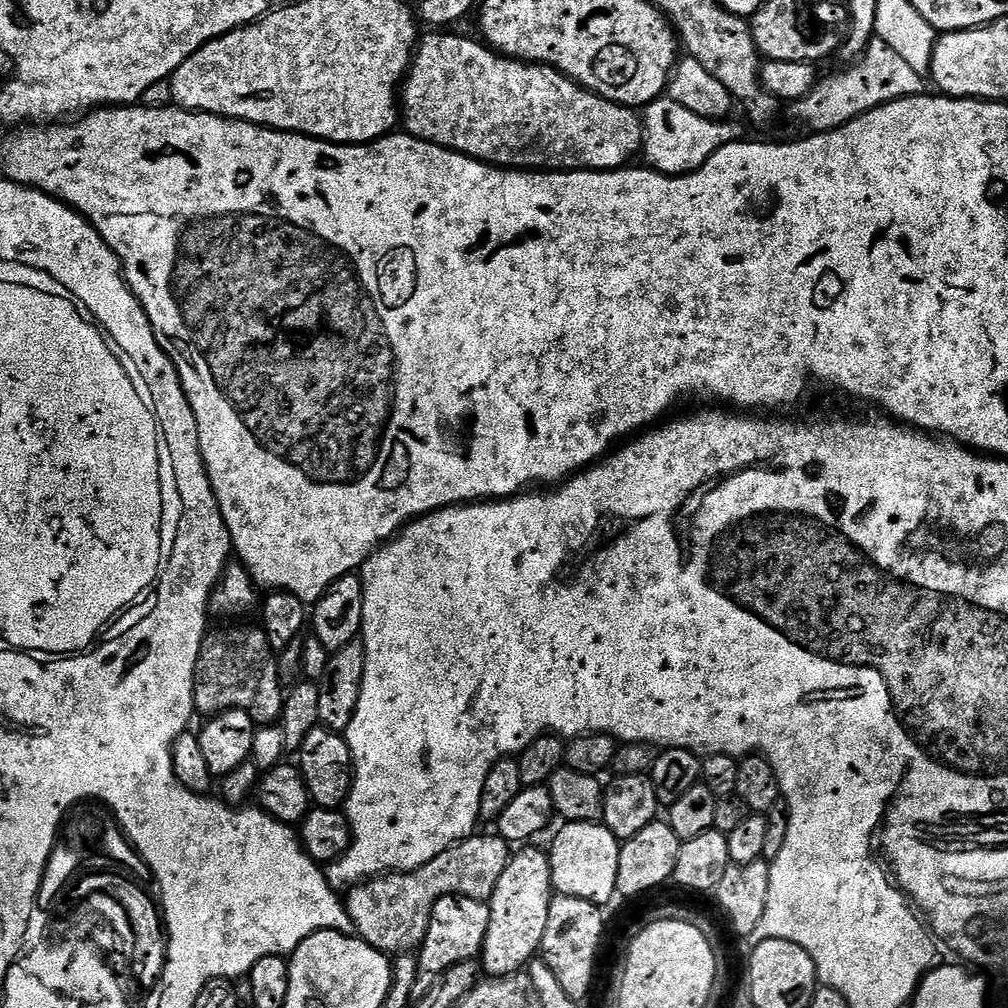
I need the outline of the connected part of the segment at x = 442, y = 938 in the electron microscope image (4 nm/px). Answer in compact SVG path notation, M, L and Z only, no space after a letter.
M443 896L438 898L438 902L434 902L434 910L430 914L430 926L426 930L426 938L420 943L416 956L417 977L414 979L413 1001L425 997L434 986L434 982L438 982L438 978L442 978L442 974L446 974L446 970L450 970L450 966L454 966L458 962L477 959L483 953L489 922L490 910L483 900L475 900L469 896Z

